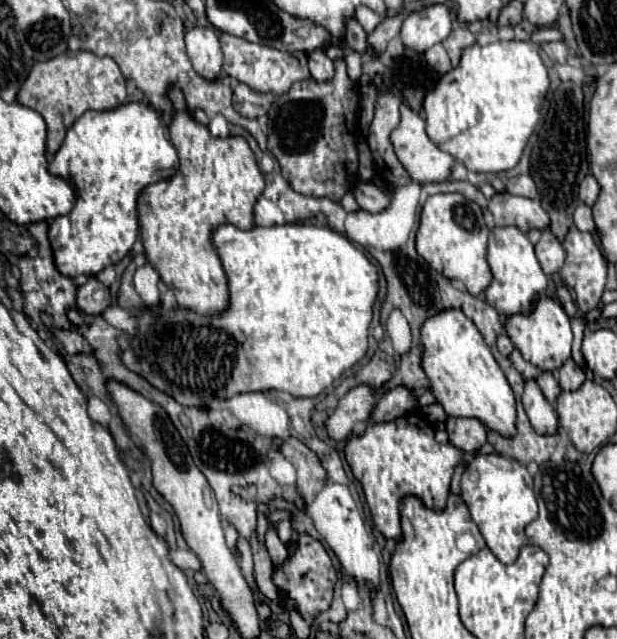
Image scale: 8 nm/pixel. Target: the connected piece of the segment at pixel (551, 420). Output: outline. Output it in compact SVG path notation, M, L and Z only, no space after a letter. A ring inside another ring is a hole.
M525 380L525 392L523 392L523 408L533 424L533 428L539 434L555 434L559 428L557 416L551 408L551 404L545 400L543 392L539 390L539 384L535 380Z

